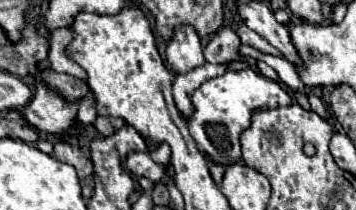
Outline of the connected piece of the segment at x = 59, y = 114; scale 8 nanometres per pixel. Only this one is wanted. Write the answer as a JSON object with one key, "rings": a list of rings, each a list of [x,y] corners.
{"rings":[[[38,84],[36,96],[26,106],[24,116],[44,134],[60,134],[68,130],[68,126],[76,118],[78,104],[80,102],[64,102],[64,98],[48,92],[44,84]]]}

